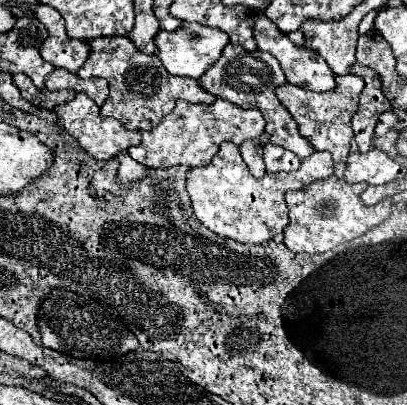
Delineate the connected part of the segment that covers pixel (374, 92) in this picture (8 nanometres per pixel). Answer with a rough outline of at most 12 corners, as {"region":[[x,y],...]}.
{"region":[[355,63],[349,73],[365,81],[353,133],[359,151],[371,149],[373,131],[391,103],[371,67]]}

